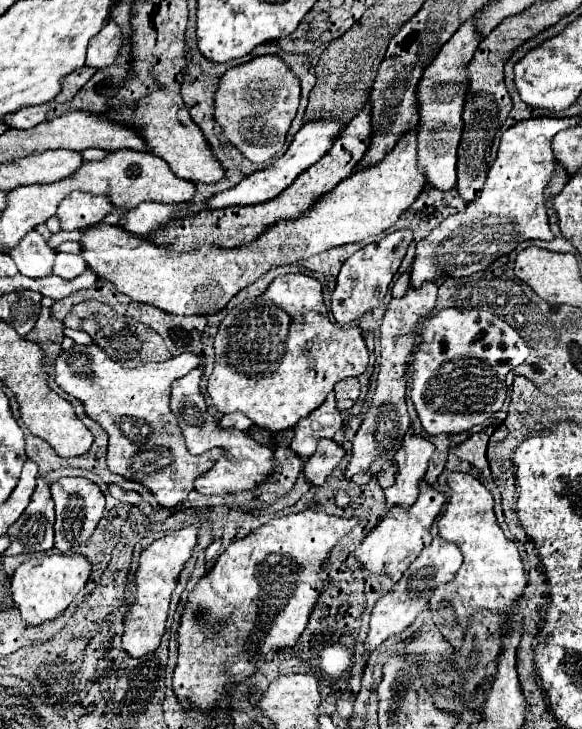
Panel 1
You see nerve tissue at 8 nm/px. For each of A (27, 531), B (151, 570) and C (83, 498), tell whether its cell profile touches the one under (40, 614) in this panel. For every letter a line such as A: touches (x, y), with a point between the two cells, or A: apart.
A: touches (37, 552)
B: apart
C: touches (65, 552)

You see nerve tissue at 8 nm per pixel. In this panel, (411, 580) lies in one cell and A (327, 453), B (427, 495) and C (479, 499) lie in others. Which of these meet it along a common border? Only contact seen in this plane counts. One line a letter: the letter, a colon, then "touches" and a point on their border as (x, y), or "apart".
A: apart
B: touches (414, 560)
C: touches (454, 572)

